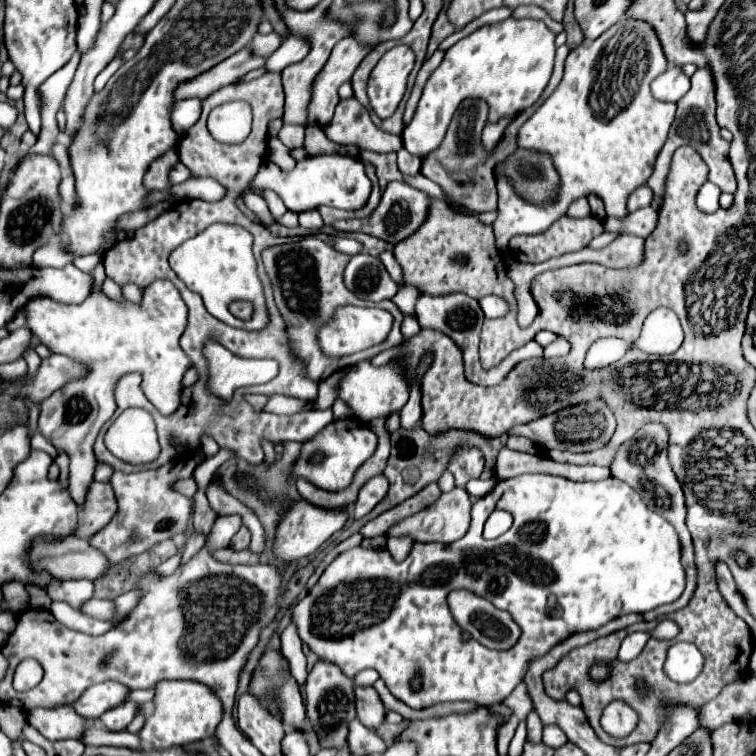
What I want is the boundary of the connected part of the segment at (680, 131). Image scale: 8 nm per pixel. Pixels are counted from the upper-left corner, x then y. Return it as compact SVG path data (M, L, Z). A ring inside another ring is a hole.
M707 66L697 68L695 74L691 76L691 88L677 102L677 116L675 116L675 122L669 130L667 140L673 140L675 144L693 146L709 166L709 180L715 182L717 186L721 186L723 192L735 192L737 182L735 182L733 166L731 166L729 156L727 156L729 154L729 142L725 142L719 136L719 126L715 122L715 82L713 82L713 74Z

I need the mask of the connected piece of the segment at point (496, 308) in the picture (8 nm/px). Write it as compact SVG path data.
M485 296L479 300L483 312L485 312L485 318L501 318L505 310L509 310L509 304L499 298L499 296Z

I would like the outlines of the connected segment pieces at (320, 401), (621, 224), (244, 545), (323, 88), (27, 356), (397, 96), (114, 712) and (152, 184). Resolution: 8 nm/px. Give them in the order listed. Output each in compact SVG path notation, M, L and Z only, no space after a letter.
M343 370L335 372L333 376L329 376L327 380L319 382L319 396L315 400L315 408L317 410L327 410L333 406L333 402L339 398L339 382L343 378Z
M641 208L637 212L631 212L627 218L605 218L605 230L607 232L625 232L625 234L637 234L641 238L647 238L653 228L657 226L657 210L655 208Z
M241 526L240 530L233 536L229 548L235 552L239 552L249 548L250 542L250 531L245 526Z
M345 38L335 44L329 62L321 70L313 86L313 102L309 106L309 124L327 126L333 118L335 104L339 102L337 88L343 82L349 82L361 60L371 52L371 46L365 46L353 38Z
M29 347L24 353L23 357L28 366L28 378L31 379L35 376L40 364L41 359L33 348Z
M399 45L387 51L373 68L367 83L367 94L379 118L395 114L407 92L407 78L414 62L414 52L405 45Z
M125 702L117 708L111 708L107 710L99 720L103 722L103 726L107 730L125 730L127 724L139 714L139 704L133 704L133 702Z
M171 148L167 154L163 154L161 158L157 158L147 174L145 174L145 186L149 190L171 190L171 182L169 182L169 170L179 162L179 154L175 148Z

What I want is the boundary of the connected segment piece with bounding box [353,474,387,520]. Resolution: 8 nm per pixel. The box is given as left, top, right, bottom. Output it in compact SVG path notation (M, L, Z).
M383 474L371 478L371 480L359 490L359 498L357 498L357 502L355 502L353 518L355 518L355 520L361 520L363 516L367 516L367 514L385 498L385 492L387 492L387 478L385 478Z

